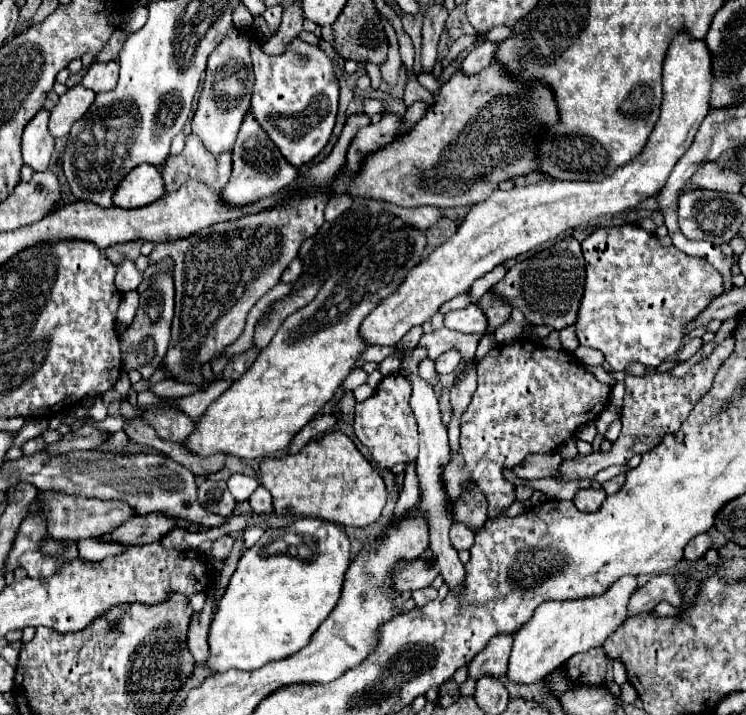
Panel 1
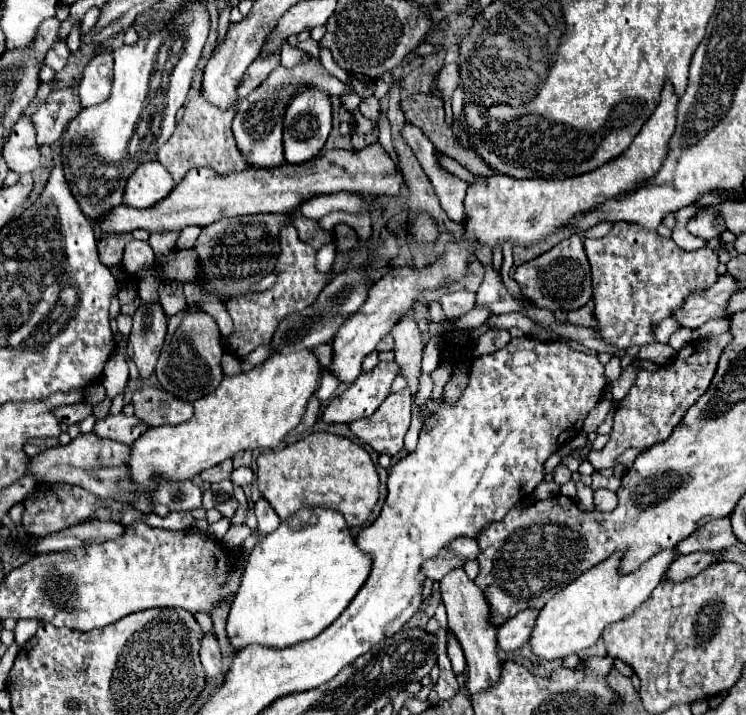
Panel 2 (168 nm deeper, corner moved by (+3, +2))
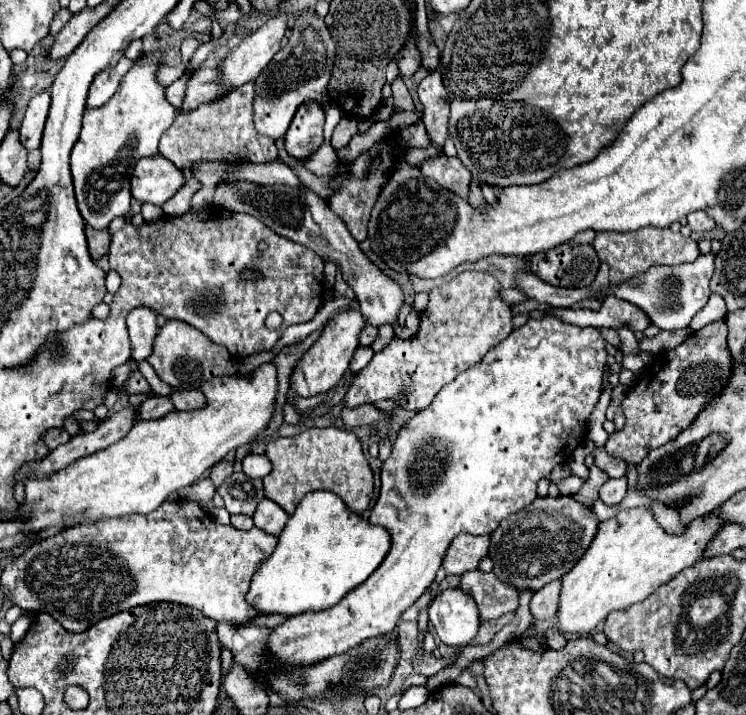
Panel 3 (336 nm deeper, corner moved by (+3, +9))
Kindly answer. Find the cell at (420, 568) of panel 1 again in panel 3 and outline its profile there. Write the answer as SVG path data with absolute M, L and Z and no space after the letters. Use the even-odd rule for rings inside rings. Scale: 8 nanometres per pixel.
M458 535L448 549L442 567L450 575L462 575L466 571L476 571L480 559L490 551L490 537L474 537L474 535Z

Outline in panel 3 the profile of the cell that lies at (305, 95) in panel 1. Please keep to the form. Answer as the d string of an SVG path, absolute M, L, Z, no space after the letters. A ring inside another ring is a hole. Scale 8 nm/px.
M314 101L300 105L284 135L286 153L296 159L306 159L314 151L318 151L320 145L324 143L322 127L324 127L322 107Z

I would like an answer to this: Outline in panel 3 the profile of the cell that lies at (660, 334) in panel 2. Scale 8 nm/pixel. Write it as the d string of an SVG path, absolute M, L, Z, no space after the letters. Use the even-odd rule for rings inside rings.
M606 297L602 303L600 311L590 311L590 309L548 309L548 315L558 315L558 319L564 319L568 323L574 323L578 327L610 327L610 329L620 329L628 327L634 333L642 333L648 325L650 319L632 303L620 301L618 297Z

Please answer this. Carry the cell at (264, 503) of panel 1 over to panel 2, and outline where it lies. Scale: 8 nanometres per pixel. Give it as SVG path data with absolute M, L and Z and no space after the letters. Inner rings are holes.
M260 498L260 500L254 504L254 514L256 514L256 518L258 518L258 532L260 532L260 534L268 534L268 532L276 530L278 524L280 524L278 514L272 510L272 506L270 506L264 498Z

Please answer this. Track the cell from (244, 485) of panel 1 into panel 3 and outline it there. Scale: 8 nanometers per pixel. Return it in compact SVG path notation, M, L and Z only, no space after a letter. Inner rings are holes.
M256 453L246 455L242 459L242 467L244 467L244 473L250 477L266 477L272 471L270 459L266 455L256 455Z

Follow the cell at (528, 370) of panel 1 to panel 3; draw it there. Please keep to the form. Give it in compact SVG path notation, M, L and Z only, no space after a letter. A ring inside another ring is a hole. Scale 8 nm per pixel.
M556 317L552 319L530 319L526 325L514 329L504 341L500 341L496 347L492 347L482 359L480 363L476 363L474 367L468 367L468 371L460 373L452 383L448 383L448 387L444 387L436 399L432 401L432 405L424 411L418 411L412 419L408 419L402 429L396 435L396 441L392 445L392 455L384 461L382 465L382 485L380 485L380 495L376 505L370 511L368 521L374 525L380 525L384 529L388 529L388 533L392 535L392 547L388 557L382 561L382 565L368 577L368 583L364 583L364 587L356 587L356 591L352 591L352 595L346 595L338 607L330 607L328 611L316 611L316 613L308 613L308 615L292 615L286 623L282 623L280 627L276 627L270 635L268 641L268 649L274 661L278 663L288 663L288 665L312 665L316 661L322 661L326 657L338 655L338 653L346 653L348 649L360 645L364 639L368 637L378 637L384 635L388 631L394 631L400 615L416 603L416 599L430 587L430 583L436 579L436 573L442 565L442 559L452 543L452 539L458 533L470 533L470 535L490 535L496 531L496 527L500 525L502 519L506 519L508 515L524 509L526 505L530 505L536 499L536 485L540 479L550 479L550 473L556 465L566 463L572 453L576 451L576 447L582 445L582 441L586 439L586 421L590 417L590 413L594 411L598 397L602 393L602 373L606 369L606 341L602 337L602 331L598 327L578 327L572 323L564 323Z

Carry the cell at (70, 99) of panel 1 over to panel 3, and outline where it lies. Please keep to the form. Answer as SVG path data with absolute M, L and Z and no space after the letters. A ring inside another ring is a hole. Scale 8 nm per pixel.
M42 91L40 95L32 97L28 107L26 107L24 121L22 121L22 127L20 127L20 143L28 151L40 147L48 109L50 109L50 93L48 91Z

